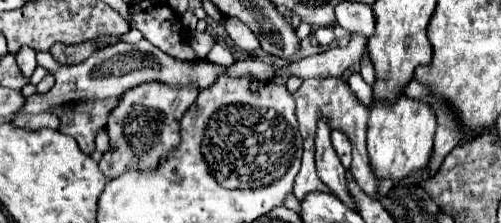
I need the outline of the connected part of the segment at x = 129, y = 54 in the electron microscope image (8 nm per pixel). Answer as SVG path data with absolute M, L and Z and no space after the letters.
M141 39L137 45L117 43L117 45L105 47L79 65L71 65L71 67L55 65L51 67L51 73L55 75L55 85L51 87L51 91L35 93L27 97L27 105L23 113L41 113L53 109L53 105L65 105L69 101L91 101L91 99L109 99L109 97L117 99L129 89L143 85L147 81L159 81L167 85L195 83L199 91L203 91L203 89L209 89L221 75L241 77L241 71L237 71L237 65L219 67L207 61L181 61L163 53L159 47L151 45L147 39Z

